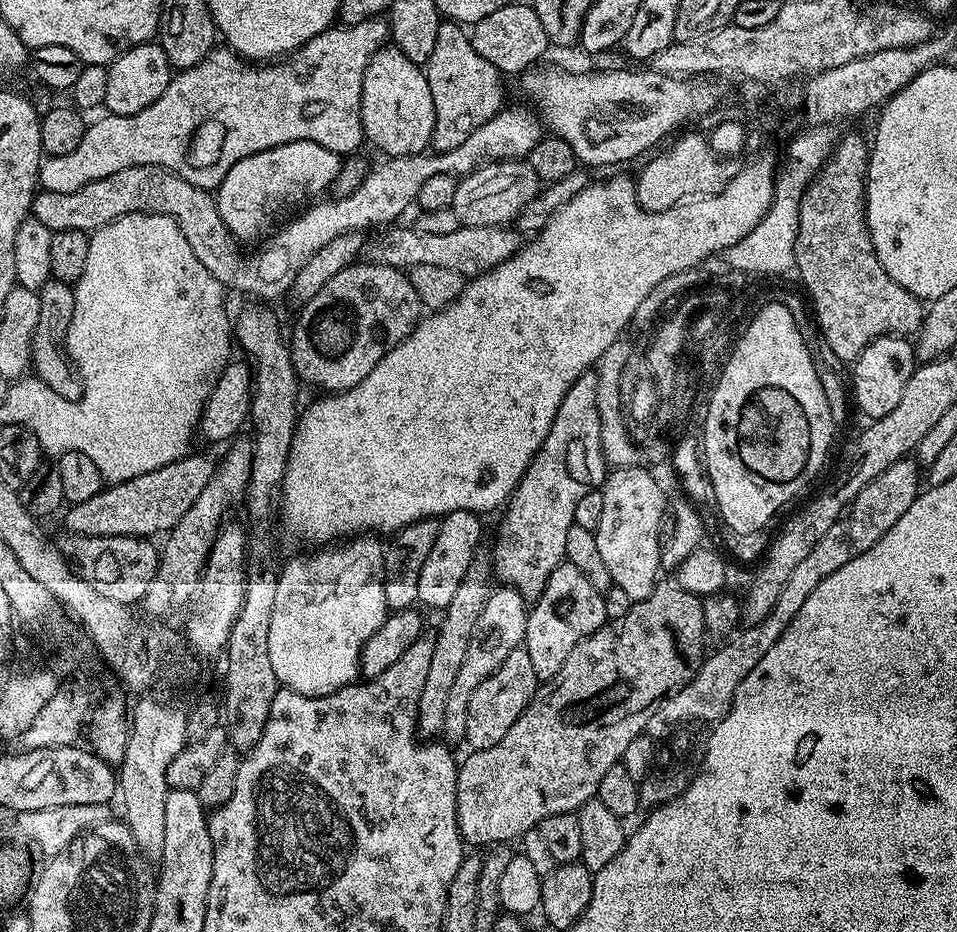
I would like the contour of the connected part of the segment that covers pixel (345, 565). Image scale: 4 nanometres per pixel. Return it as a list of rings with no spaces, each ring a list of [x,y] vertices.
[[[361,534],[347,542],[337,543],[327,550],[312,550],[309,556],[296,556],[288,565],[279,569],[280,580],[276,584],[274,594],[274,614],[270,614],[270,642],[268,653],[270,654],[270,667],[274,670],[274,678],[280,688],[289,688],[303,696],[329,696],[338,690],[348,687],[360,676],[360,666],[364,655],[364,647],[368,641],[376,635],[376,631],[384,625],[384,621],[390,615],[390,609],[386,602],[386,590],[384,589],[384,550],[385,545],[379,544],[377,537],[372,534]]]

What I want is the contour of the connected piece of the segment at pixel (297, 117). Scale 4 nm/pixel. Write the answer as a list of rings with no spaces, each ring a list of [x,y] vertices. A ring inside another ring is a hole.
[[[373,18],[366,22],[358,22],[357,24],[327,28],[322,34],[307,40],[297,52],[293,52],[283,62],[249,62],[244,57],[236,55],[231,48],[217,46],[213,48],[210,55],[202,58],[202,62],[198,62],[198,66],[177,71],[166,86],[162,98],[158,98],[158,102],[150,102],[150,106],[146,106],[146,110],[138,110],[138,114],[130,114],[129,116],[104,114],[101,120],[96,120],[93,124],[91,121],[85,127],[82,134],[82,142],[78,142],[77,148],[71,154],[49,156],[41,163],[40,175],[38,177],[39,187],[43,191],[53,192],[54,194],[74,194],[74,190],[82,190],[82,186],[90,186],[90,182],[98,182],[98,178],[107,178],[110,174],[118,174],[118,170],[130,170],[130,166],[158,166],[168,172],[178,174],[182,179],[194,186],[215,190],[220,187],[222,178],[226,178],[226,174],[230,170],[230,166],[234,166],[234,162],[242,162],[242,158],[250,158],[250,154],[258,154],[262,150],[273,148],[274,146],[282,146],[286,142],[309,140],[310,142],[318,142],[318,146],[326,146],[326,150],[334,150],[341,154],[356,152],[359,150],[360,144],[363,145],[365,143],[362,110],[360,109],[364,71],[370,62],[370,58],[379,48],[385,47],[389,40],[390,25],[387,19]]]

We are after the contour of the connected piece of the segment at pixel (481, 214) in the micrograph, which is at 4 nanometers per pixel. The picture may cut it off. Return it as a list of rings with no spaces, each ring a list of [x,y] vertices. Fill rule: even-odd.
[[[523,159],[502,160],[483,165],[457,183],[452,213],[463,227],[508,226],[525,206],[540,192],[542,182],[538,174]]]

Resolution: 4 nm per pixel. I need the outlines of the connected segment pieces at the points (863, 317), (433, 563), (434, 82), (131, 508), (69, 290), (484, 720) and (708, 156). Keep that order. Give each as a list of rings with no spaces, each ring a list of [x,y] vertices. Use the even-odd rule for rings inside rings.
[[[848,132],[839,137],[836,147],[828,156],[828,161],[812,177],[807,190],[800,199],[798,214],[798,238],[794,246],[796,255],[795,271],[800,271],[800,280],[808,287],[820,332],[828,343],[828,348],[840,360],[855,361],[861,350],[880,336],[911,337],[920,331],[924,320],[925,305],[910,290],[902,290],[878,262],[872,235],[868,229],[866,211],[866,177],[868,174],[868,154],[870,148],[856,132]]]
[[[454,510],[439,521],[438,538],[434,540],[434,550],[426,557],[426,566],[418,574],[418,601],[428,608],[443,610],[450,606],[458,586],[462,586],[470,562],[478,555],[476,548],[480,544],[480,535],[484,528],[480,525],[481,517],[470,510]]]
[[[442,22],[438,26],[438,39],[434,42],[434,51],[426,65],[428,81],[430,82],[430,98],[434,98],[434,134],[432,135],[431,147],[436,152],[454,150],[454,146],[462,146],[478,126],[490,122],[505,107],[504,80],[505,77],[478,50],[474,50],[472,37],[461,25],[455,22]]]
[[[189,454],[183,460],[138,474],[121,484],[108,484],[84,502],[71,505],[63,513],[64,524],[71,535],[78,536],[139,536],[156,538],[159,532],[168,534],[186,515],[198,494],[206,490],[216,472],[217,461],[208,456]]]
[[[47,280],[39,291],[38,330],[32,339],[32,363],[35,379],[44,383],[54,394],[76,398],[81,395],[82,385],[72,361],[68,359],[68,349],[64,347],[66,334],[70,330],[70,318],[74,318],[74,288],[61,280]]]
[[[521,646],[510,650],[506,662],[486,678],[470,694],[470,706],[466,710],[466,734],[464,740],[467,747],[472,750],[486,750],[490,746],[495,746],[497,742],[502,742],[503,736],[510,731],[510,726],[518,722],[522,710],[534,698],[536,689],[541,683],[538,674],[534,674],[534,665],[530,659],[530,654]]]
[[[687,132],[681,133],[682,135],[668,150],[660,153],[658,156],[653,155],[650,159],[652,159],[642,170],[640,176],[637,175],[634,187],[636,190],[636,200],[639,202],[639,204],[646,209],[648,212],[661,212],[662,210],[673,208],[676,204],[685,203],[688,201],[691,201],[692,199],[699,198],[702,196],[716,196],[719,193],[722,192],[722,190],[725,189],[725,186],[729,184],[730,181],[732,181],[737,174],[739,174],[743,168],[744,162],[741,157],[735,156],[735,157],[721,157],[715,151],[713,148],[711,148],[711,144],[709,142],[709,137],[703,132],[690,132],[686,134]]]

